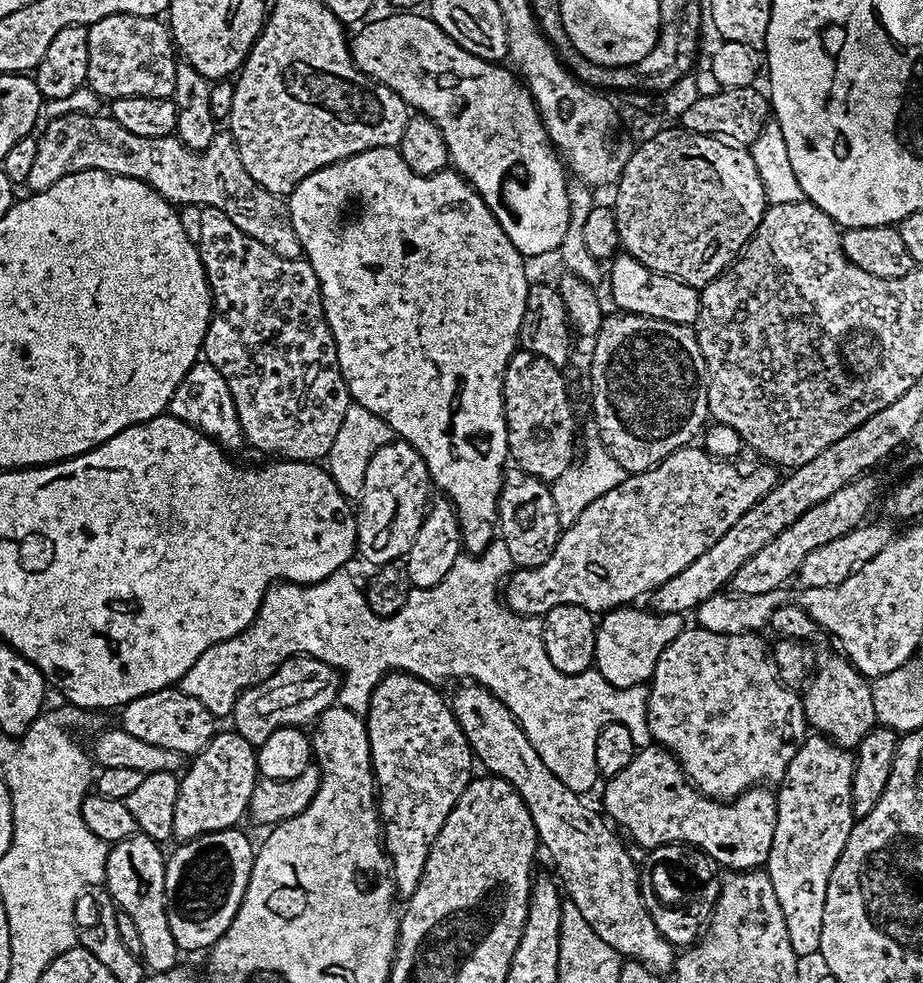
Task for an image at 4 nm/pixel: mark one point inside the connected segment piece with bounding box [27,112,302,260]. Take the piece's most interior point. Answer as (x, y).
(215, 178)

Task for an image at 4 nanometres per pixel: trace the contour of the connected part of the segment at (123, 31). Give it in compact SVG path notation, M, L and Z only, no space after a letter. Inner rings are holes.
M134 15L107 16L87 25L87 87L108 102L131 96L169 99L174 90L178 62L173 58L175 47L171 31L162 23L157 17Z

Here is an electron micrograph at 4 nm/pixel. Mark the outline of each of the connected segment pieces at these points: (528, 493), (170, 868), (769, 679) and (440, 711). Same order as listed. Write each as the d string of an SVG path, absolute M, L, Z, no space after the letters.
M509 467L500 485L498 528L517 565L535 566L544 563L556 549L562 531L551 487L536 476L526 474L521 468Z
M241 829L208 832L183 841L164 867L164 892L168 921L175 944L182 952L205 951L226 932L240 909L250 874L253 872L255 847Z
M699 626L689 627L665 646L650 679L651 739L680 761L685 777L709 798L735 798L753 786L770 782L766 780L783 780L794 754L806 739L803 699L780 681L770 663L769 649L764 649L758 637L751 631L712 633Z
M389 671L376 683L376 688L372 691L372 697L368 703L368 711L366 713L368 745L370 746L370 754L372 755L372 774L374 783L378 789L378 811L382 821L382 843L385 853L390 857L392 882L396 885L399 895L404 898L411 896L413 890L418 886L418 882L422 878L422 870L426 866L426 858L430 854L430 846L434 842L434 838L438 838L438 830L442 830L446 818L450 818L450 810L454 810L458 798L468 789L470 783L468 771L471 770L472 764L474 765L472 747L468 745L466 734L460 729L460 723L457 722L449 701L445 697L443 700L436 693L436 688L437 685L435 683L422 680L418 676L412 676L409 672Z

